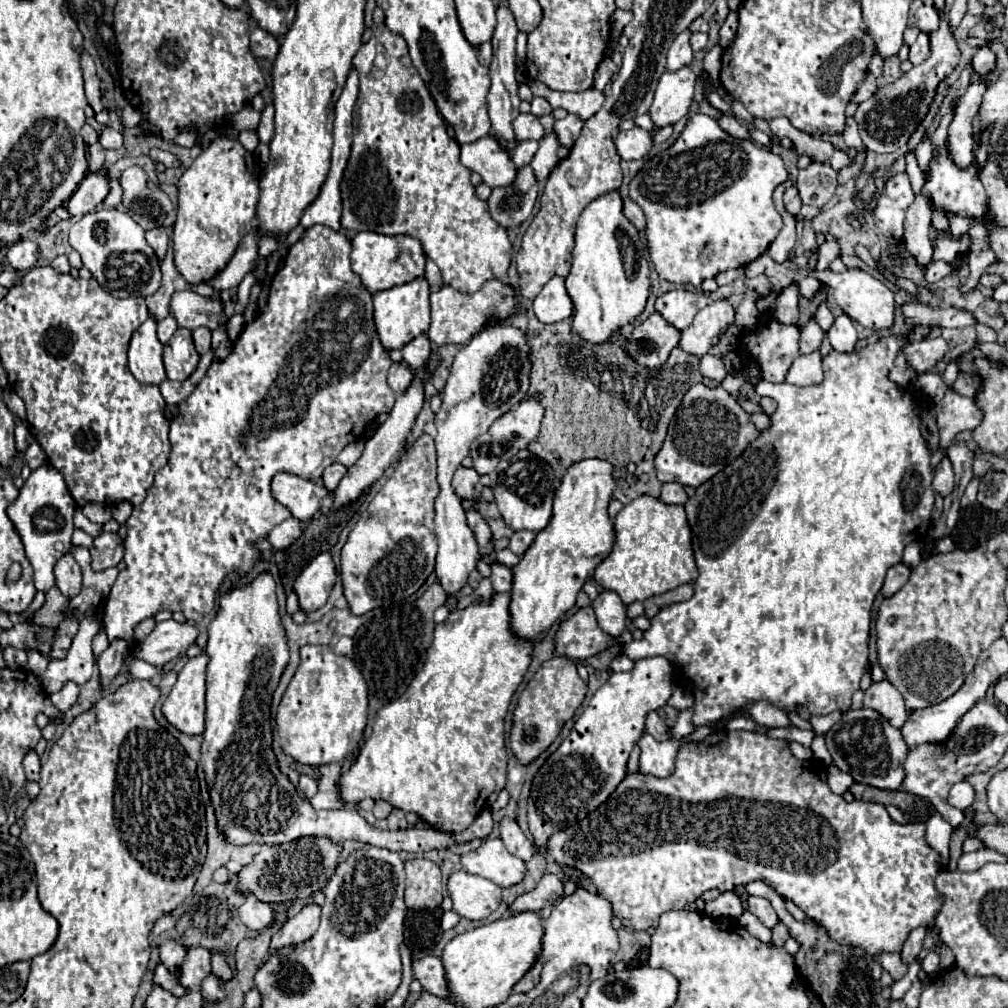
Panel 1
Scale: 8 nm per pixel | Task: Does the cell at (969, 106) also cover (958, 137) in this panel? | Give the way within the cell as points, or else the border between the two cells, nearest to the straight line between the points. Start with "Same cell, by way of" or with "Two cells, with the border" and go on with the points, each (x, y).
Same cell, by way of (961, 121)

